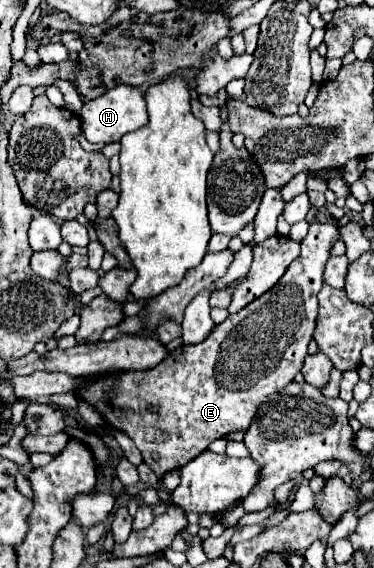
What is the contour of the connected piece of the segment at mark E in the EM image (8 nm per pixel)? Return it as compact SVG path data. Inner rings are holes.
M312 223L308 235L306 235L306 237L302 239L302 243L300 243L300 245L302 245L300 257L290 263L288 271L280 277L280 283L276 283L276 287L272 287L272 289L266 291L262 297L258 297L256 301L252 301L250 305L246 305L242 311L228 315L228 319L222 321L222 323L218 323L218 325L212 329L212 333L210 333L202 343L182 345L182 347L174 349L162 363L158 363L154 369L148 369L148 371L122 371L122 373L118 371L118 373L96 375L96 377L78 377L78 379L76 379L76 389L74 389L74 393L76 393L82 401L86 401L88 405L92 405L98 413L104 413L104 409L106 409L106 423L108 423L110 427L126 433L126 435L136 443L136 447L142 451L144 463L148 463L158 477L162 477L162 475L168 473L168 471L174 471L174 469L184 467L188 461L192 461L194 457L198 457L202 451L206 451L208 445L210 445L214 439L226 437L226 435L232 433L232 431L246 431L246 429L250 427L254 415L258 413L260 405L262 405L270 395L282 391L288 383L292 383L294 377L296 377L296 373L300 373L300 369L302 369L302 365L304 365L304 359L306 359L306 355L308 355L306 349L308 349L308 345L310 345L310 341L312 341L312 337L314 337L314 329L316 329L316 317L318 317L318 297L316 297L316 295L318 295L318 291L320 291L322 285L324 285L324 277L322 277L322 275L324 275L324 265L326 265L326 261L328 261L328 257L330 257L330 247L332 247L332 243L334 243L338 237L340 237L340 233L338 233L338 227L336 227L334 223ZM152 453L158 453L160 457L158 457L158 459L152 459Z

